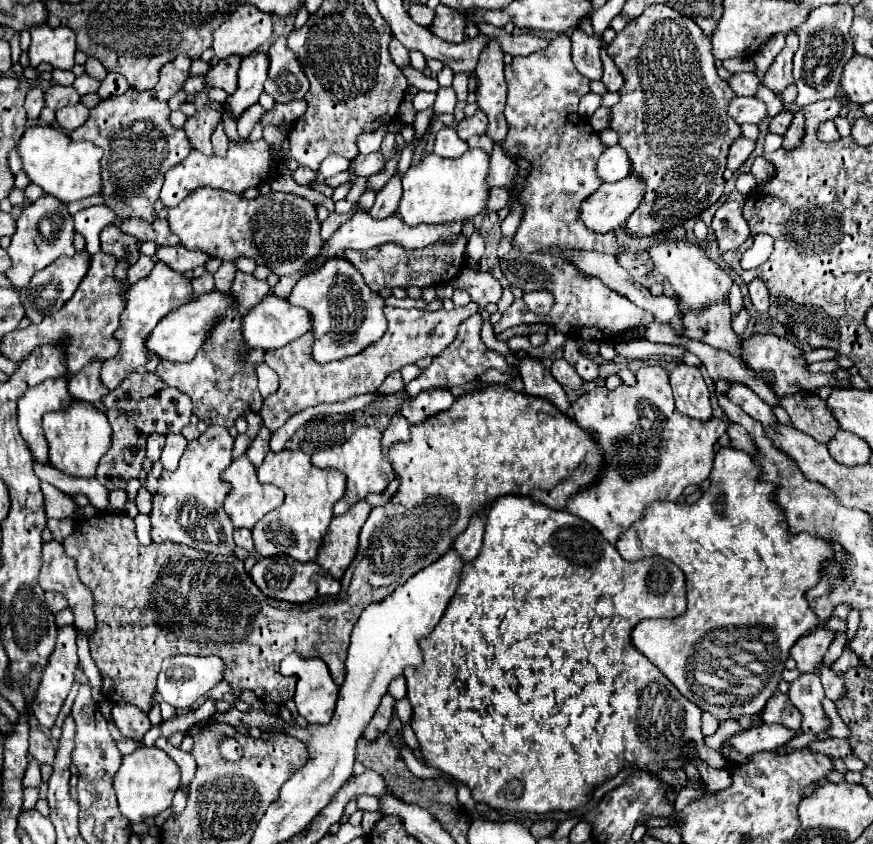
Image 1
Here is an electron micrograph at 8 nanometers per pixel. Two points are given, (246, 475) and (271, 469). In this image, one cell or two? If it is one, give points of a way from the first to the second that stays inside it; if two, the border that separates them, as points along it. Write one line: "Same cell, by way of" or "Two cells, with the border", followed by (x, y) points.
Two cells, with the border (275, 509), (284, 503), (284, 491), (278, 488), (278, 486), (261, 483), (257, 477), (257, 469)

